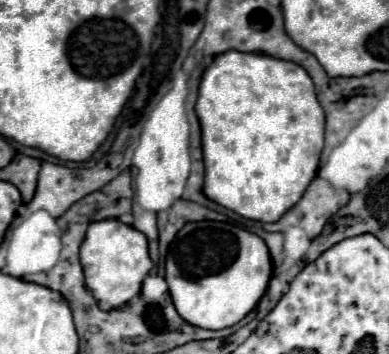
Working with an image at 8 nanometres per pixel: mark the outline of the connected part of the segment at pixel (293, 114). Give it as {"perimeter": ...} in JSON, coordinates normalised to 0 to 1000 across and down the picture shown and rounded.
{"perimeter":[[[573,147],[517,215],[501,316],[522,373],[522,542],[537,565],[666,627],[712,627],[758,582],[815,492],[835,367],[805,232],[769,181],[686,153]]]}

